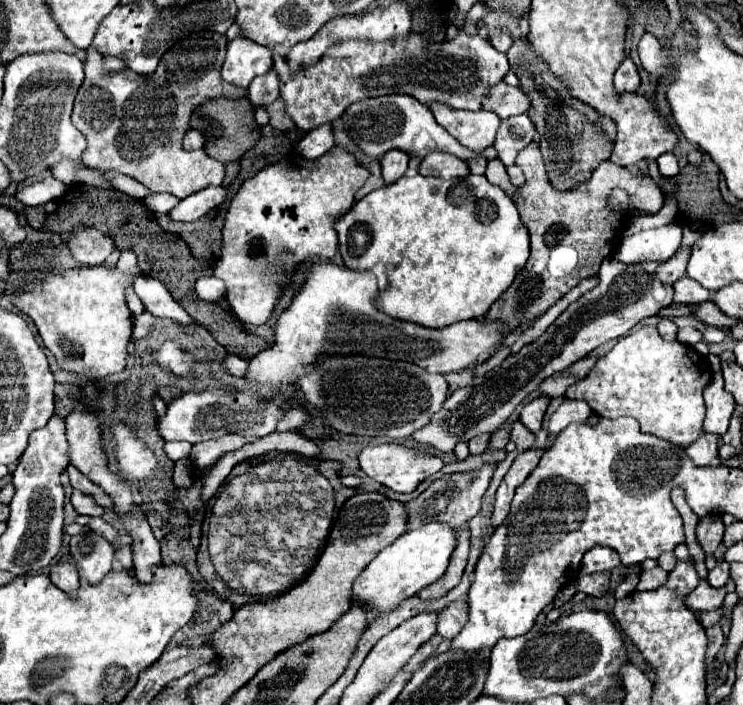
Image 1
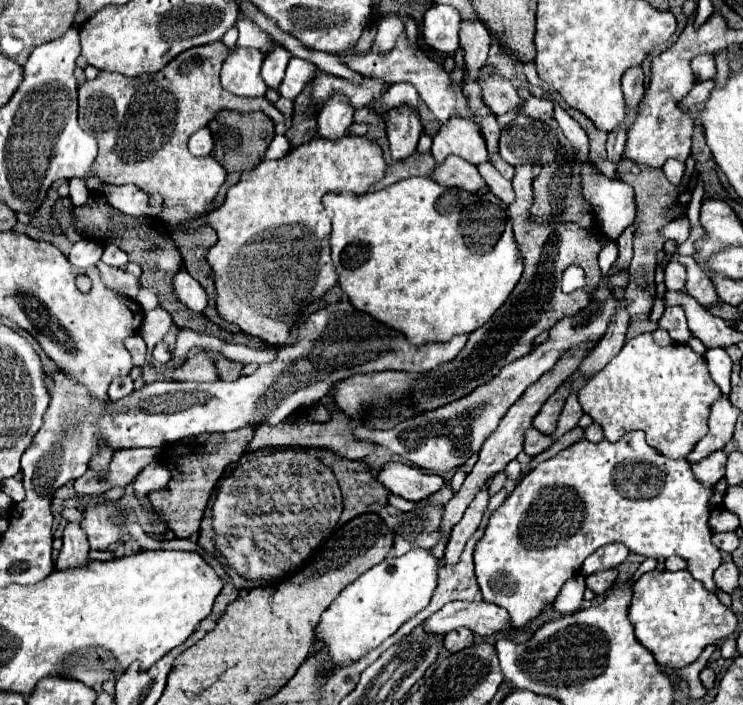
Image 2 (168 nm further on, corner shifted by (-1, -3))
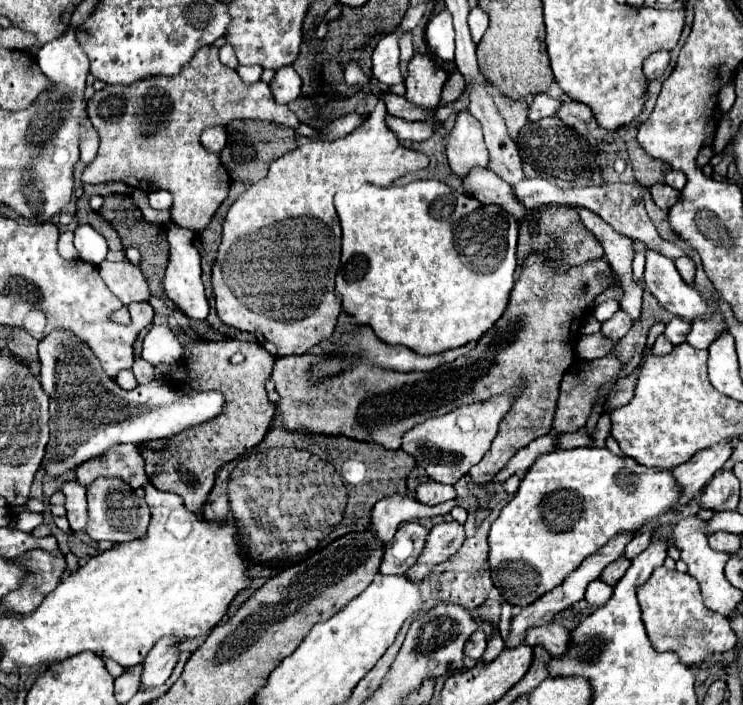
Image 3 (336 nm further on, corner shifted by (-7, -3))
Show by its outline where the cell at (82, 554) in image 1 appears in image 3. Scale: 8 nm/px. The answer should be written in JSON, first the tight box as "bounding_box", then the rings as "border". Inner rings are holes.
{"bounding_box":[87,478,149,544],"border":[[[97,478],[87,486],[87,534],[93,540],[111,540],[115,544],[145,536],[149,524],[149,506],[121,478]]]}

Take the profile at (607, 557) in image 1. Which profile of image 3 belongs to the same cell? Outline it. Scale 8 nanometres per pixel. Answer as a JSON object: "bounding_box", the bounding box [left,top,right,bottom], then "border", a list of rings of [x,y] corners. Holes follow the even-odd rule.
{"bounding_box":[623,530,653,560],"border":[[[647,530],[647,532],[639,532],[639,534],[635,534],[635,538],[627,544],[623,556],[629,558],[629,560],[633,560],[635,556],[639,556],[639,554],[649,546],[651,536],[653,536],[653,530]]]}

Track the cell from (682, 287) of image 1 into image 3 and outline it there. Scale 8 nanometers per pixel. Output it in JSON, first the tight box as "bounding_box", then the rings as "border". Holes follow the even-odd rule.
{"bounding_box":[663,318,691,346],"border":[[[673,318],[673,320],[667,324],[667,328],[665,328],[663,334],[667,336],[667,340],[669,340],[673,346],[677,346],[677,344],[685,342],[689,330],[691,330],[691,324],[689,324],[687,320],[683,320],[683,318]]]}

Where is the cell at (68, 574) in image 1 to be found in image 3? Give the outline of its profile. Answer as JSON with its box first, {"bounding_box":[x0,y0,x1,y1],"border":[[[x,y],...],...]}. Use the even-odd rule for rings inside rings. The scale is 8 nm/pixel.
{"bounding_box":[61,480,87,532],"border":[[[67,480],[61,492],[65,494],[65,508],[67,508],[67,520],[71,524],[71,530],[73,532],[85,530],[85,524],[87,524],[85,488],[77,480]]]}

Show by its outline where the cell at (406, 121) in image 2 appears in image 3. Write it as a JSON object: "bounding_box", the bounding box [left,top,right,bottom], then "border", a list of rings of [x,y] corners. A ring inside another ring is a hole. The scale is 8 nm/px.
{"bounding_box":[405,52,449,108],"border":[[[415,52],[409,60],[409,74],[405,78],[405,98],[423,108],[437,108],[447,78],[449,74],[441,66],[437,66],[431,54]]]}

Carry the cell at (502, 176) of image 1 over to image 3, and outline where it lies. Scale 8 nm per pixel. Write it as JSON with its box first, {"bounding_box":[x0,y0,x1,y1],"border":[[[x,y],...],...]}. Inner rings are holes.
{"bounding_box":[469,6,489,44],"border":[[[477,6],[469,12],[469,28],[471,28],[471,36],[473,36],[473,42],[479,44],[479,40],[483,38],[485,30],[489,28],[489,16]]]}

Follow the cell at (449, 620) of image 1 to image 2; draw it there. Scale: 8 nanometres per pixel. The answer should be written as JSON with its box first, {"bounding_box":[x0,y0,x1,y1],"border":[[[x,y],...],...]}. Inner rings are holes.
{"bounding_box":[445,628,475,652],"border":[[[457,628],[445,636],[445,648],[449,652],[459,652],[461,648],[467,648],[469,644],[473,644],[473,638],[475,636],[469,628]]]}

